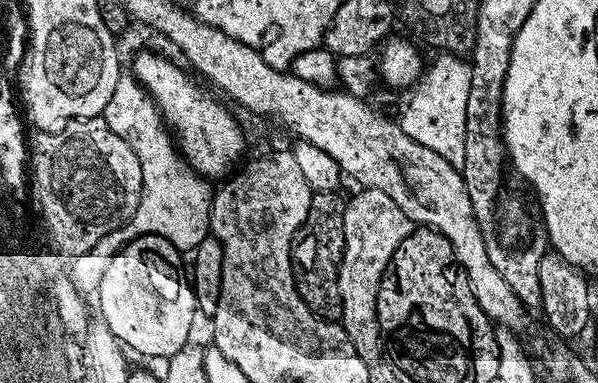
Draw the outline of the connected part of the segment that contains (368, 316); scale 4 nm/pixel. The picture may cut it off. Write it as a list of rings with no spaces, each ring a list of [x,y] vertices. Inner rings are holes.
[[[365,187],[357,191],[359,193],[354,198],[346,201],[344,211],[344,251],[338,268],[338,286],[342,300],[340,324],[348,339],[352,339],[352,347],[356,347],[356,355],[361,361],[369,363],[379,360],[384,353],[382,331],[378,327],[378,288],[396,247],[400,247],[402,240],[410,234],[412,222],[388,195],[384,195],[383,191]]]

